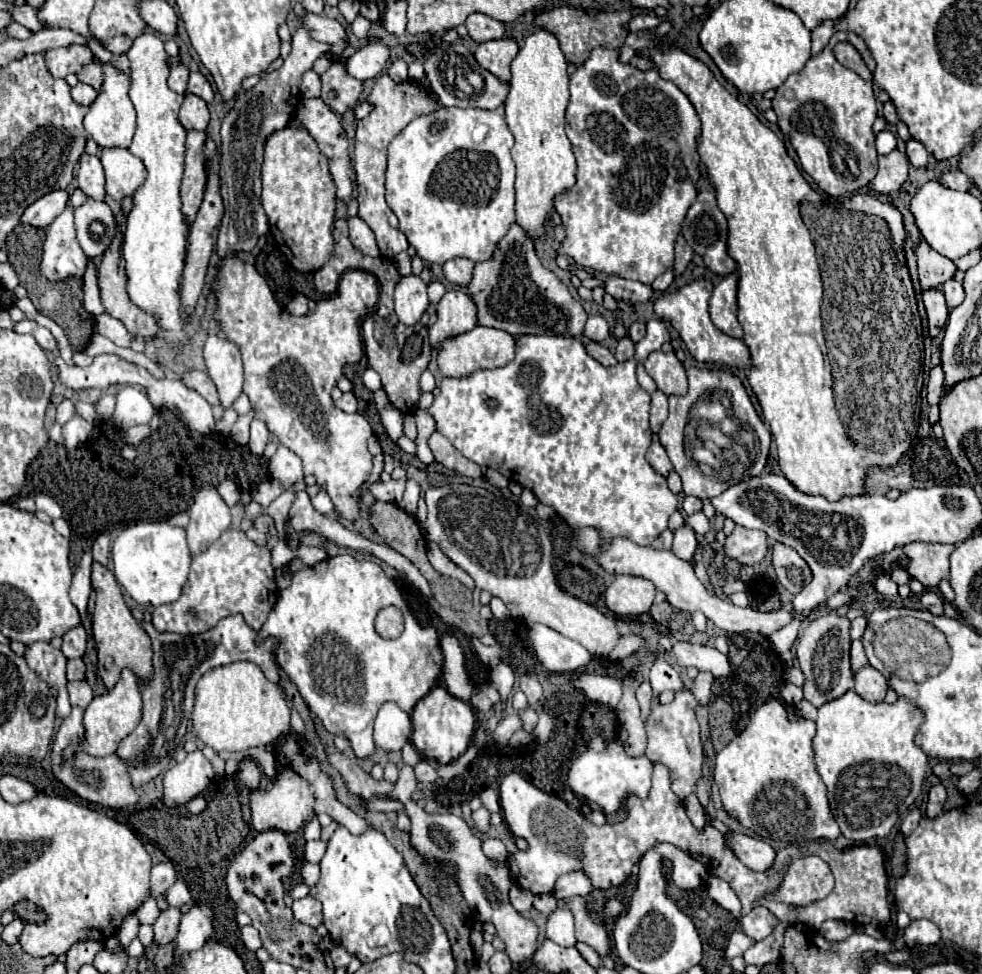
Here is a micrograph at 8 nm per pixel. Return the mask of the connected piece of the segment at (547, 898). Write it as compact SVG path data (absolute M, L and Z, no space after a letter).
M553 894L535 895L533 906L548 918L557 907L557 900Z

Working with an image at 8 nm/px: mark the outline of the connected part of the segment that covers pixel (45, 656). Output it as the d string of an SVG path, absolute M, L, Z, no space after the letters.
M33 643L33 647L27 647L25 661L49 687L55 687L59 691L55 715L59 719L65 719L71 713L65 677L65 655L59 649L51 647L51 643Z

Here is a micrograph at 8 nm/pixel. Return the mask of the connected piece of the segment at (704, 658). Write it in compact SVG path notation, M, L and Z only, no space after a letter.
M673 641L671 657L681 667L697 667L699 671L711 671L713 677L723 677L731 673L727 655L719 653L711 645L693 645L685 641Z

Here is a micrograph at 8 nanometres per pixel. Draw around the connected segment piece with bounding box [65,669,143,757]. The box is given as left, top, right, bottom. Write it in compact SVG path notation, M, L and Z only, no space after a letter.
M123 669L121 675L123 677L117 681L117 685L109 693L95 697L91 701L91 705L85 711L85 731L87 731L85 741L81 745L67 747L65 757L73 757L79 749L83 749L95 757L111 755L111 753L115 753L119 741L125 739L137 727L137 723L141 721L141 709L143 709L143 699L141 699L141 691L139 691L141 681L131 669Z

